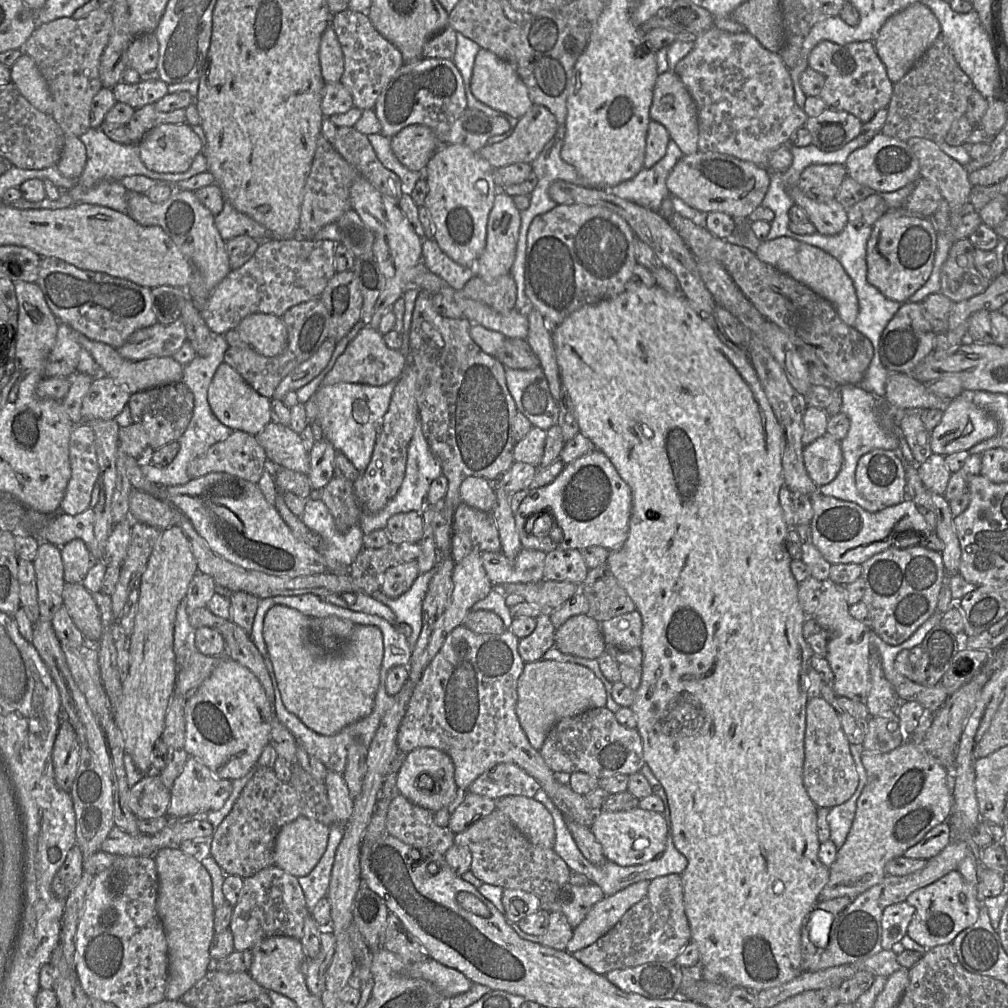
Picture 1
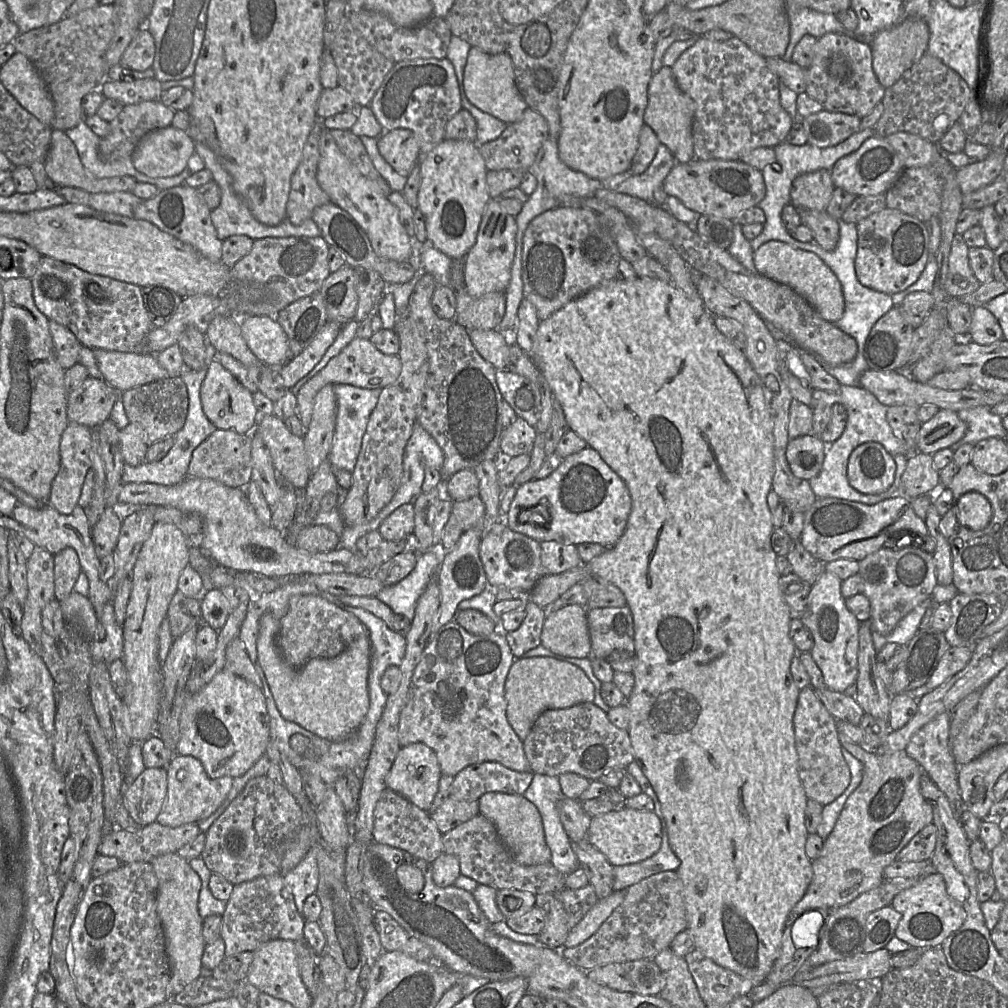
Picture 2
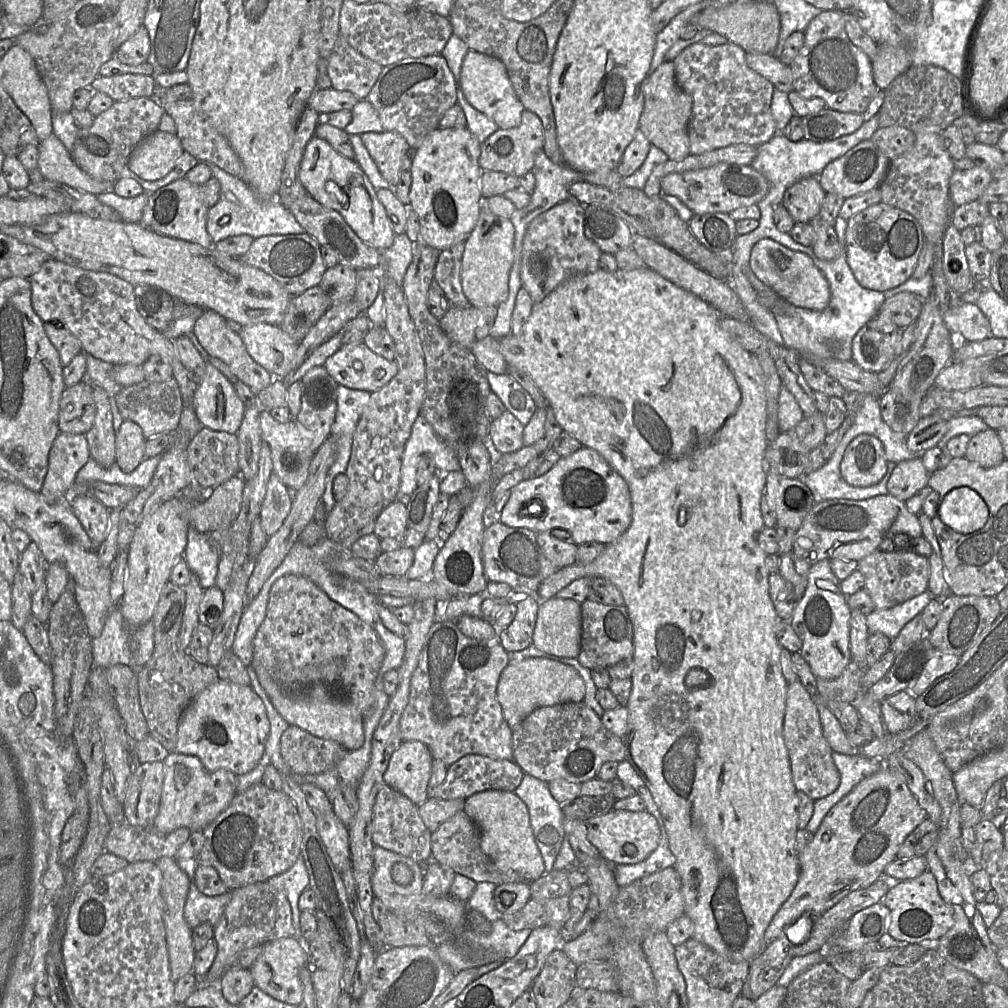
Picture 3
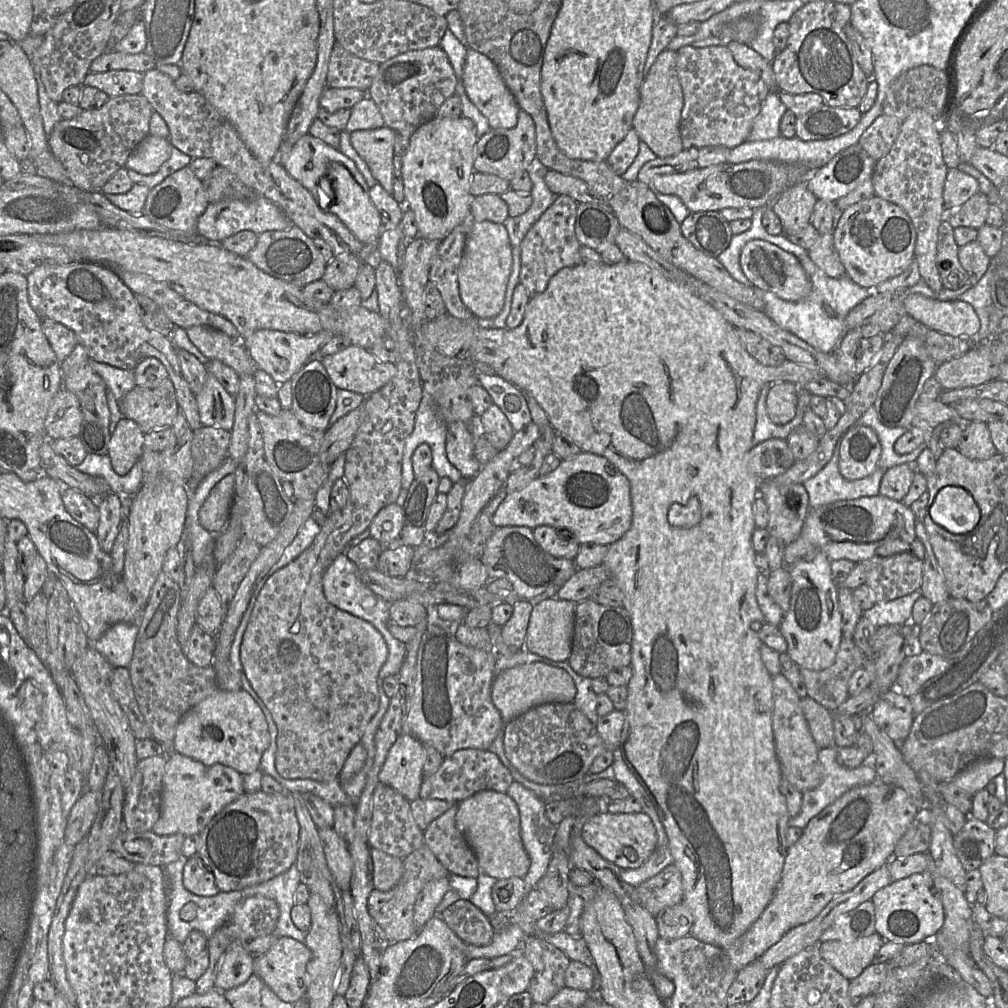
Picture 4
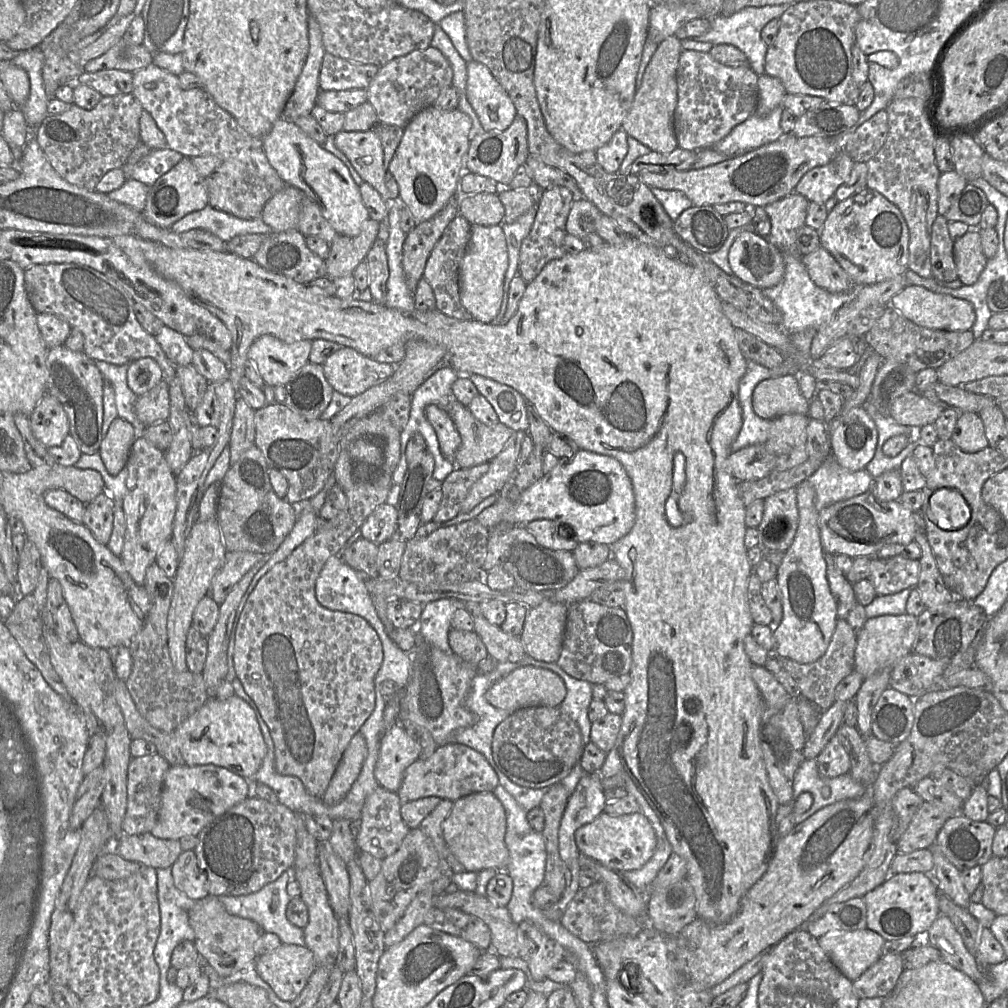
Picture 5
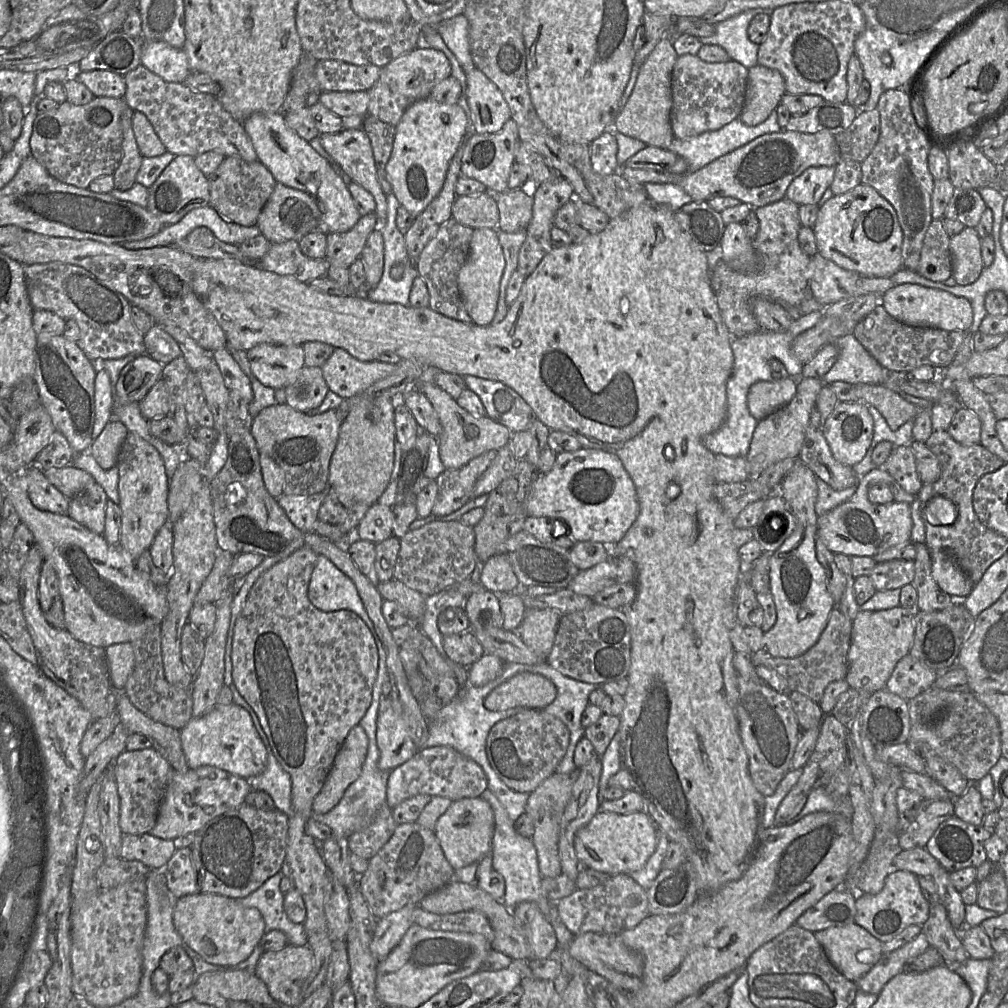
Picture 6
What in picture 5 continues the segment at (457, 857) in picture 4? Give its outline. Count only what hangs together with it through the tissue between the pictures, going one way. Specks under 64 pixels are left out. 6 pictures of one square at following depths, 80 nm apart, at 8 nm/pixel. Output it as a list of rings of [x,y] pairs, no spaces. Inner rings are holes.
[[[442,799],[435,809],[421,822],[420,829],[428,836],[438,854],[446,860],[455,874],[465,872],[466,869],[447,846],[442,830],[442,824],[450,814],[453,803],[451,800]]]

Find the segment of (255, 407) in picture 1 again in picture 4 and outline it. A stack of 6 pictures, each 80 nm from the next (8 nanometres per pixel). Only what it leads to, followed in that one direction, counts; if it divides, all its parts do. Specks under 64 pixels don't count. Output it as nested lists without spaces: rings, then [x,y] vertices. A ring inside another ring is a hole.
[[[208,371],[203,388],[195,395],[195,400],[202,426],[232,430],[235,397]]]

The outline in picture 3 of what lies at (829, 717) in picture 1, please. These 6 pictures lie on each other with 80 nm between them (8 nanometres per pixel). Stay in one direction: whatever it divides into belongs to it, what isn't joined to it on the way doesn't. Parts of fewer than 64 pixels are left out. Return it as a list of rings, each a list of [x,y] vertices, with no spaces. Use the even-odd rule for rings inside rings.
[[[801,682],[788,684],[783,736],[788,749],[791,773],[798,791],[804,792],[813,800],[832,794],[840,785],[840,773],[833,761],[833,750],[823,735],[815,698]]]

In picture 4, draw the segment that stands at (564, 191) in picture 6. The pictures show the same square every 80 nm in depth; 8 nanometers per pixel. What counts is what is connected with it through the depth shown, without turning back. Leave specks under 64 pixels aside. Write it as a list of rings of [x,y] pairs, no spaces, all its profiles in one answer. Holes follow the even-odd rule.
[[[556,195],[554,202],[523,238],[520,283],[526,287],[530,298],[544,292],[550,279],[559,270],[577,266],[583,262],[579,253],[581,244],[575,235],[577,205],[578,202],[568,195]]]

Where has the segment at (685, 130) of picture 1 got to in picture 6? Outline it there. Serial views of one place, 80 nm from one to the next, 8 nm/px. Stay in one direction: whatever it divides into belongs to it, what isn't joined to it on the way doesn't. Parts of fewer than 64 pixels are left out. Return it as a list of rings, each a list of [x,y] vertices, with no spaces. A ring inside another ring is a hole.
[[[665,36],[656,44],[641,65],[634,88],[615,119],[615,127],[624,135],[638,139],[648,146],[668,149],[675,138],[670,124],[672,108],[671,77],[678,55],[673,38]]]

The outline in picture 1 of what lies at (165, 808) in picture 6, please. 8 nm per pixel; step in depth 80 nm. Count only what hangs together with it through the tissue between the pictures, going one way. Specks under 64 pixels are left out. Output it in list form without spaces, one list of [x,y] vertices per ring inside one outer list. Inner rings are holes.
[[[190,756],[171,790],[168,818],[179,818],[220,809],[232,792],[232,781],[212,775]]]

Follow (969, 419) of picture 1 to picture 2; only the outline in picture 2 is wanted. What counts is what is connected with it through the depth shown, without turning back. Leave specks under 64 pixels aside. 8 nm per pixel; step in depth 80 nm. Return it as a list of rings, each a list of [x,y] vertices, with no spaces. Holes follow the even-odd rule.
[[[939,410],[929,421],[922,423],[917,437],[919,453],[933,455],[935,452],[956,447],[968,430],[958,412]]]

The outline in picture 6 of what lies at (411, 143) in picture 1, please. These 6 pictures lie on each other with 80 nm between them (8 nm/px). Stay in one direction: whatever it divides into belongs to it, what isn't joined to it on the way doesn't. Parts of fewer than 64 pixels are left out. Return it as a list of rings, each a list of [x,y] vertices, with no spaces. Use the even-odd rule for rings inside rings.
[[[341,129],[336,133],[320,133],[320,143],[325,151],[333,158],[347,174],[351,180],[360,184],[364,189],[370,192],[376,203],[376,221],[377,225],[384,226],[387,219],[387,200],[376,173],[376,166],[373,157],[371,142],[363,129]]]

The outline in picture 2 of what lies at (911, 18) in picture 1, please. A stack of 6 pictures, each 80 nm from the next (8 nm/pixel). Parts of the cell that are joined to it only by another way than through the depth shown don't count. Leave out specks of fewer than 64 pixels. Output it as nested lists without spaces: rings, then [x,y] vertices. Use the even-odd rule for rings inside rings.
[[[911,17],[900,24],[878,32],[871,38],[872,66],[879,83],[886,89],[893,85],[908,69],[910,69],[927,50],[929,27],[917,17]]]

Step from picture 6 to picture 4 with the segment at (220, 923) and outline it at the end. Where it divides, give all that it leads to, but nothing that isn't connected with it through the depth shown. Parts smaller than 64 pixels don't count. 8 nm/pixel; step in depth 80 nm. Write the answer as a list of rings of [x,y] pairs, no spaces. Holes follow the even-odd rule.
[[[235,941],[227,948],[215,981],[217,990],[227,991],[241,986],[254,974],[255,959],[245,947],[246,944]]]

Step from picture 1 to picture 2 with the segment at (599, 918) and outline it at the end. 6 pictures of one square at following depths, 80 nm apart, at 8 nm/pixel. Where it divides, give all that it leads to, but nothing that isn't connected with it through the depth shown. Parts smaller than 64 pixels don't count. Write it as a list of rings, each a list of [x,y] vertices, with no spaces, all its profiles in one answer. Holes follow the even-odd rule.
[[[620,890],[612,892],[605,898],[598,899],[581,921],[570,930],[563,948],[572,948],[590,938],[612,912],[623,902],[625,895],[625,890]]]

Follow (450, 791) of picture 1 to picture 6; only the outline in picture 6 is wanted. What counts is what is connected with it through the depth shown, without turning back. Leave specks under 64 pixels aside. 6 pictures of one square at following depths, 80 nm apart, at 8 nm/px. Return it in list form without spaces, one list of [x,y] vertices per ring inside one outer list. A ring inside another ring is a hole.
[[[382,696],[377,715],[377,745],[380,751],[378,767],[389,773],[412,758],[419,748],[403,722],[400,702]]]

